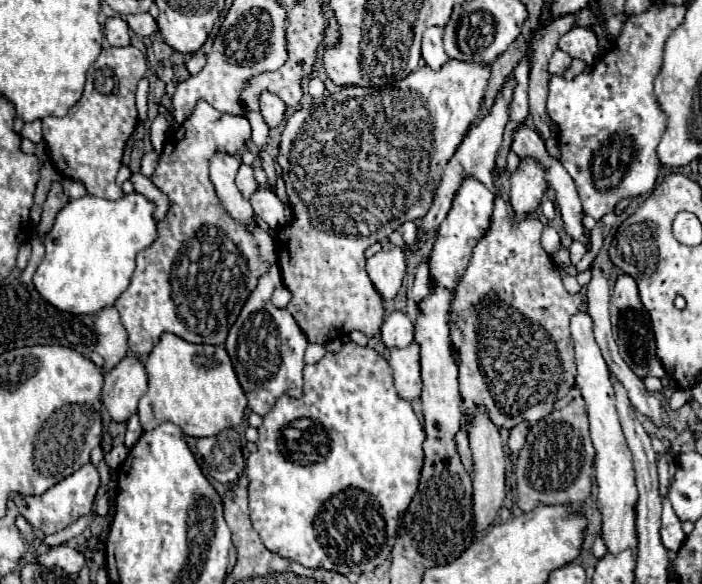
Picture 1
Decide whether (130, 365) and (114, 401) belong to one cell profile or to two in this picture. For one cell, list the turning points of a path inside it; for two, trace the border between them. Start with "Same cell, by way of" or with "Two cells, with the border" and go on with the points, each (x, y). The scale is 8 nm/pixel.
Same cell, by way of (119, 402)

